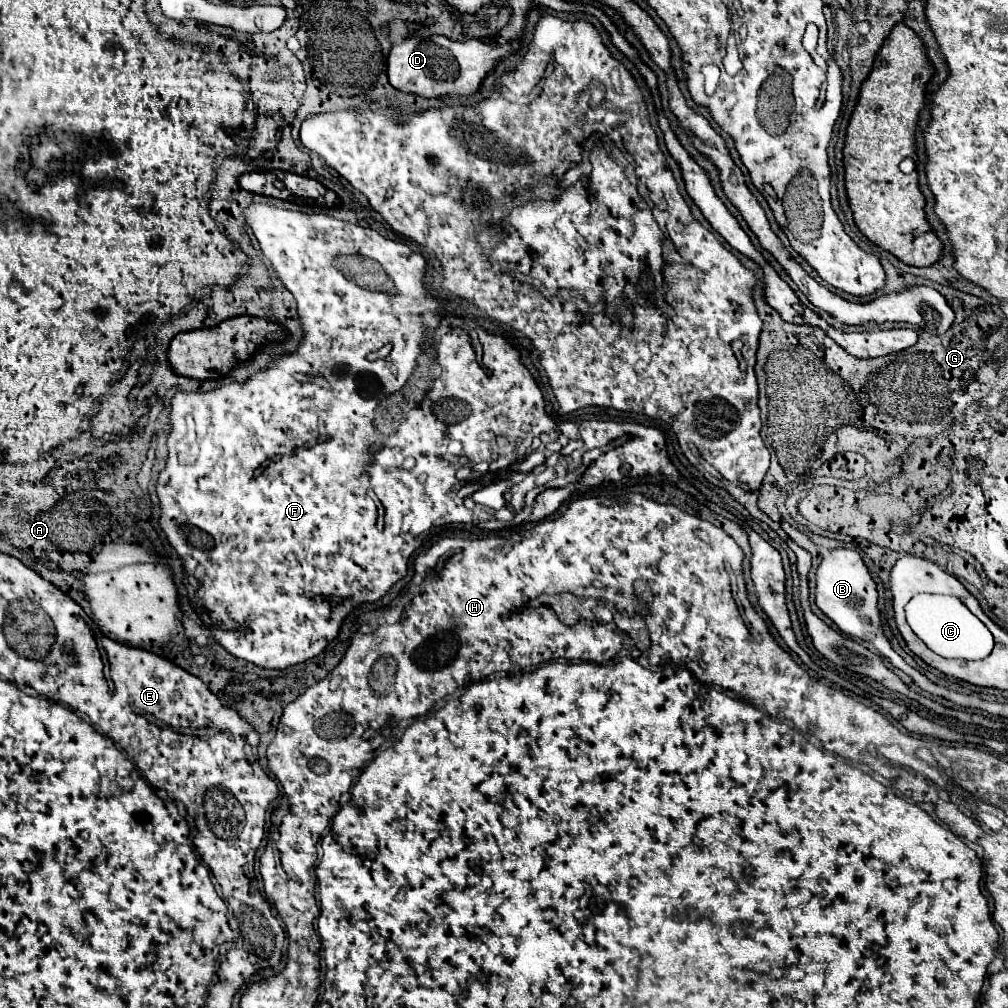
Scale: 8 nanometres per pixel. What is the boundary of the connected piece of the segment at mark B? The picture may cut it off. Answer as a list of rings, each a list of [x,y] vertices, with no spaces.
[[[833,549],[829,555],[823,557],[821,565],[817,567],[817,587],[815,587],[815,603],[817,607],[849,637],[859,637],[863,641],[867,641],[869,645],[873,645],[877,649],[877,653],[881,657],[887,657],[891,661],[893,667],[901,669],[903,673],[907,673],[915,685],[919,685],[923,691],[931,693],[931,695],[939,695],[939,697],[945,697],[949,701],[953,701],[955,705],[961,705],[961,707],[969,707],[969,709],[981,709],[981,711],[987,711],[987,701],[979,699],[979,697],[971,697],[971,695],[963,695],[963,693],[955,693],[955,691],[949,691],[945,687],[939,687],[935,683],[931,683],[925,675],[921,675],[919,671],[915,671],[913,667],[909,667],[903,657],[899,657],[887,637],[883,635],[883,629],[881,629],[881,617],[879,617],[879,609],[877,609],[877,589],[875,589],[875,581],[871,579],[861,555],[853,549]]]

